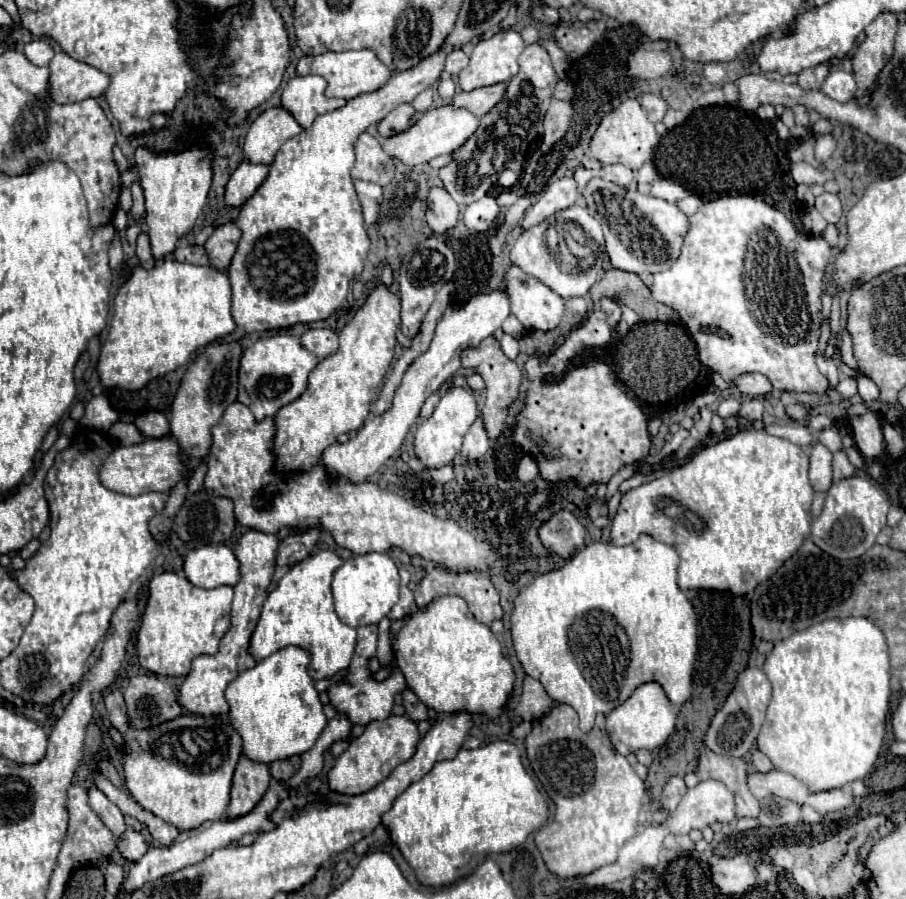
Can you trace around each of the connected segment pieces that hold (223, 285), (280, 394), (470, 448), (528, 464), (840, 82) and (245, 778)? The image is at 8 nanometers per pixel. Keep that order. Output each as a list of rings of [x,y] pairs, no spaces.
[[[174,258],[146,270],[136,266],[114,296],[108,338],[98,358],[98,376],[106,390],[142,390],[148,382],[184,366],[190,356],[236,330],[230,314],[230,282],[226,272],[182,264]]]
[[[274,334],[258,338],[250,348],[244,350],[240,360],[240,394],[238,400],[246,404],[256,420],[274,416],[282,406],[294,402],[308,386],[308,374],[320,362],[306,346],[302,346],[300,336],[294,334]]]
[[[478,418],[472,424],[472,428],[468,430],[468,434],[464,436],[464,444],[462,444],[460,454],[462,454],[462,458],[466,462],[476,462],[476,460],[480,460],[488,452],[488,448],[490,448],[488,434],[486,434],[486,430],[482,426],[482,420]]]
[[[524,456],[518,464],[518,470],[516,470],[516,476],[520,482],[532,482],[536,476],[538,476],[538,466],[536,462],[530,458],[530,456]]]
[[[832,70],[822,84],[822,92],[838,102],[848,102],[856,94],[854,76],[844,70]]]
[[[240,756],[236,772],[234,772],[234,782],[232,782],[232,800],[226,810],[228,818],[238,818],[248,814],[262,798],[262,794],[270,786],[270,766],[268,764],[258,764],[250,760],[248,756]]]

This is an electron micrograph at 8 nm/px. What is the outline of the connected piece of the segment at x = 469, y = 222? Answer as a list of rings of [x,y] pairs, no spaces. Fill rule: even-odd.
[[[484,196],[476,202],[472,202],[466,210],[464,210],[464,224],[468,230],[474,230],[474,232],[486,232],[494,218],[498,216],[498,204],[492,196]]]

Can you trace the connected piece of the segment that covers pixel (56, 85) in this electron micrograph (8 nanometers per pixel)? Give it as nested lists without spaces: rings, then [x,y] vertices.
[[[60,52],[50,62],[50,94],[58,104],[98,98],[110,86],[110,76],[102,70],[74,60]]]

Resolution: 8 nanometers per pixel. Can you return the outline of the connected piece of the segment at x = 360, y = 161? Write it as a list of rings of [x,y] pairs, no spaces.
[[[370,132],[360,134],[354,144],[354,152],[356,162],[352,168],[352,178],[360,178],[380,186],[386,186],[394,178],[394,160],[384,154],[380,142]]]

